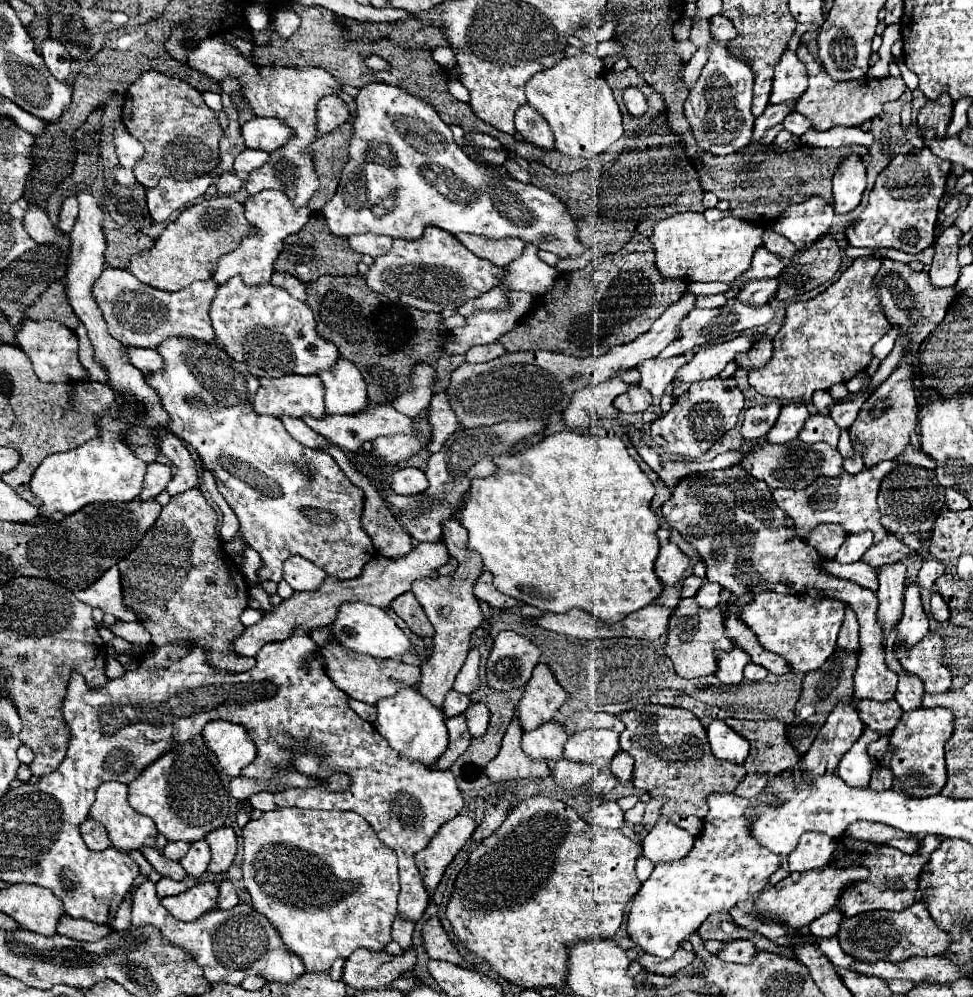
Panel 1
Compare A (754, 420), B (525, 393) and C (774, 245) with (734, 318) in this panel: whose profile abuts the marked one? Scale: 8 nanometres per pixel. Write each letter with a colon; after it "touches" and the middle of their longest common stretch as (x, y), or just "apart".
A: apart
B: touches (678, 333)
C: apart

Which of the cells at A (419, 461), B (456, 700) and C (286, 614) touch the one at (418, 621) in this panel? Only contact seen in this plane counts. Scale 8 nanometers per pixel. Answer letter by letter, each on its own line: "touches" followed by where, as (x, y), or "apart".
A: apart
B: apart
C: touches (398, 596)

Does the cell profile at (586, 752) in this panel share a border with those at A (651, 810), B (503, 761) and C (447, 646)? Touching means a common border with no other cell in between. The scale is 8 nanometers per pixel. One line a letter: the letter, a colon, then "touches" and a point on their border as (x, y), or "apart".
A: apart
B: apart
C: apart

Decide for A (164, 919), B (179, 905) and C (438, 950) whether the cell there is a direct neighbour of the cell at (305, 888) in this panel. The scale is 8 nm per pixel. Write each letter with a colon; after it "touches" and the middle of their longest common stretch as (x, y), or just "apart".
A: touches (280, 937)
B: apart
C: apart

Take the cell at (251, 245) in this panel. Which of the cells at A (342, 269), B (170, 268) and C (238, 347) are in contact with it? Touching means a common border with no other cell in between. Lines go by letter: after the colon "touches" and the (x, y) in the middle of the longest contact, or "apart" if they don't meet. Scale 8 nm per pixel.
A: touches (283, 242)
B: touches (240, 241)
C: touches (243, 281)

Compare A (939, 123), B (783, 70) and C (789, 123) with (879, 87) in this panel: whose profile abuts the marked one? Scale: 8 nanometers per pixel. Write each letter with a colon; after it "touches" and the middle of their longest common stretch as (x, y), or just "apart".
A: apart
B: touches (806, 72)
C: touches (804, 116)

